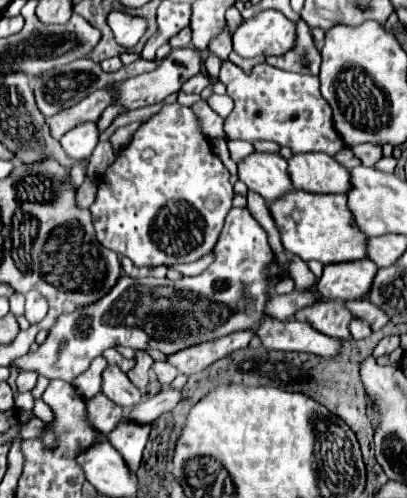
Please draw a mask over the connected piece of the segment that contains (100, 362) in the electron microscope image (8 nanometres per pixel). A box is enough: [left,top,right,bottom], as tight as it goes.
[72,356,107,400]

